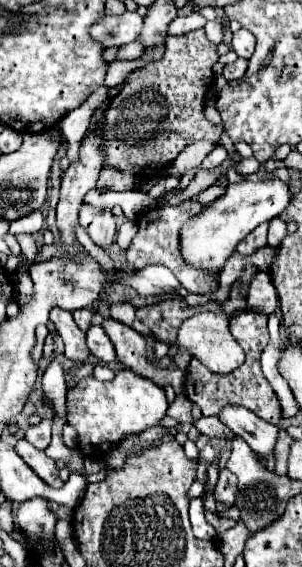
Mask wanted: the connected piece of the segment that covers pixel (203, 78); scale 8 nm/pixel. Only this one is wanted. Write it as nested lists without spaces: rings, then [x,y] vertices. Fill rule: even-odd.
[[[203,28],[183,36],[167,36],[165,56],[155,64],[133,70],[121,84],[119,94],[109,100],[101,122],[103,166],[113,166],[119,172],[159,174],[183,146],[199,140],[219,142],[223,128],[211,124],[203,114],[205,96],[213,82],[211,66],[217,60],[217,46],[205,38]]]

